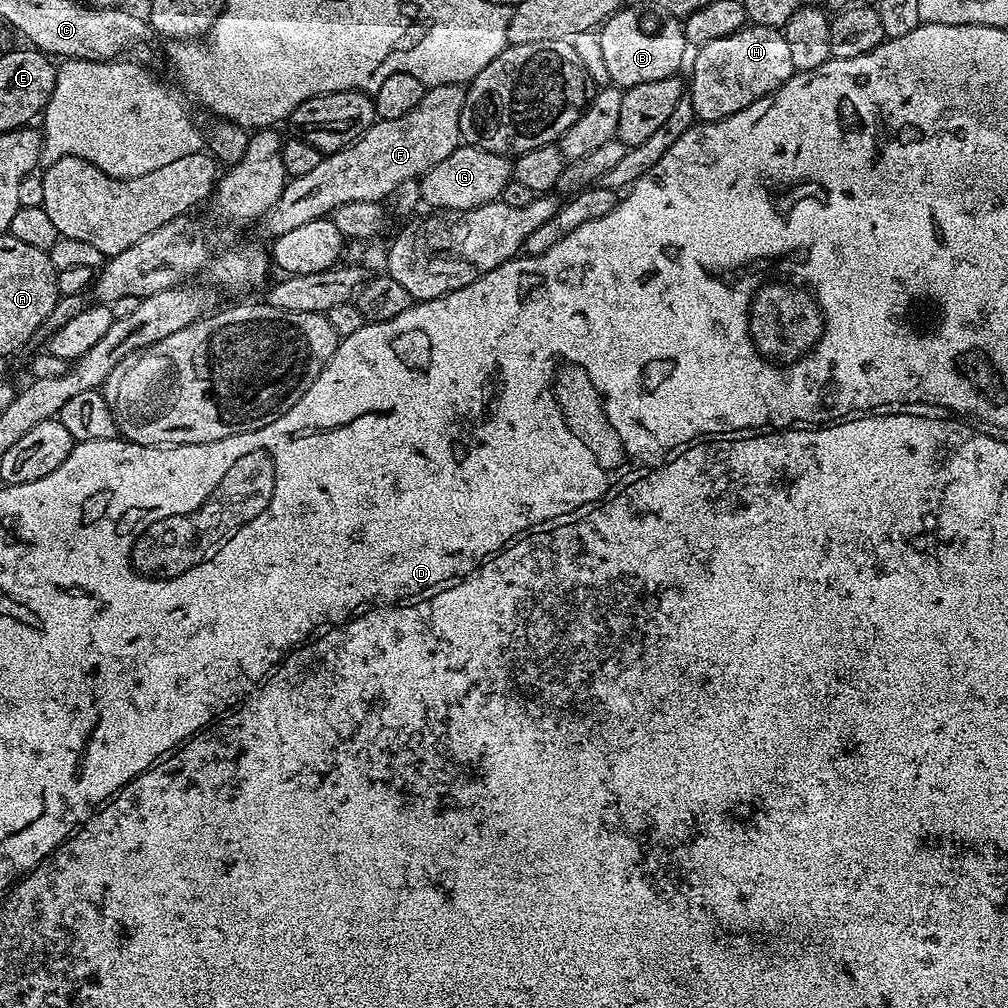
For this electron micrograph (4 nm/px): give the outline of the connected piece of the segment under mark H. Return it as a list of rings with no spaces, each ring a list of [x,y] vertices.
[[[753,23],[738,29],[734,34],[726,34],[726,38],[714,38],[714,42],[699,45],[697,52],[700,53],[692,64],[692,82],[690,80],[687,83],[686,94],[692,102],[697,121],[700,122],[730,118],[730,114],[746,110],[764,96],[777,92],[791,78],[794,71],[783,31]]]

